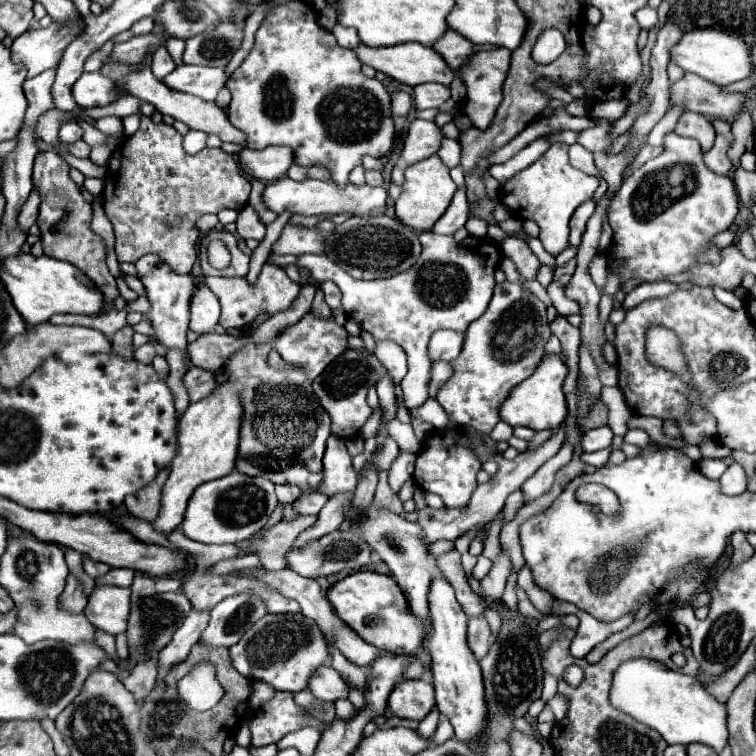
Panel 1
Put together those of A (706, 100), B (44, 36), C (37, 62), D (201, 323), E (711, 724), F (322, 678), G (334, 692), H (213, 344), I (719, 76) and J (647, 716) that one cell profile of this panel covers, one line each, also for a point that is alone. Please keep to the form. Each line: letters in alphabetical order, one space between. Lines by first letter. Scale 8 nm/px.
A
B C
D
E J
F G
H
I

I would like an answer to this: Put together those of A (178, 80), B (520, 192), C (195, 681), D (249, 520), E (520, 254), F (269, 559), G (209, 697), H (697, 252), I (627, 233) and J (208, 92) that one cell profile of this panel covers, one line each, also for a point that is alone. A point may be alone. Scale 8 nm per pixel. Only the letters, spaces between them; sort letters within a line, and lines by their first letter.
A J
B
C G
D
E
F
H I

